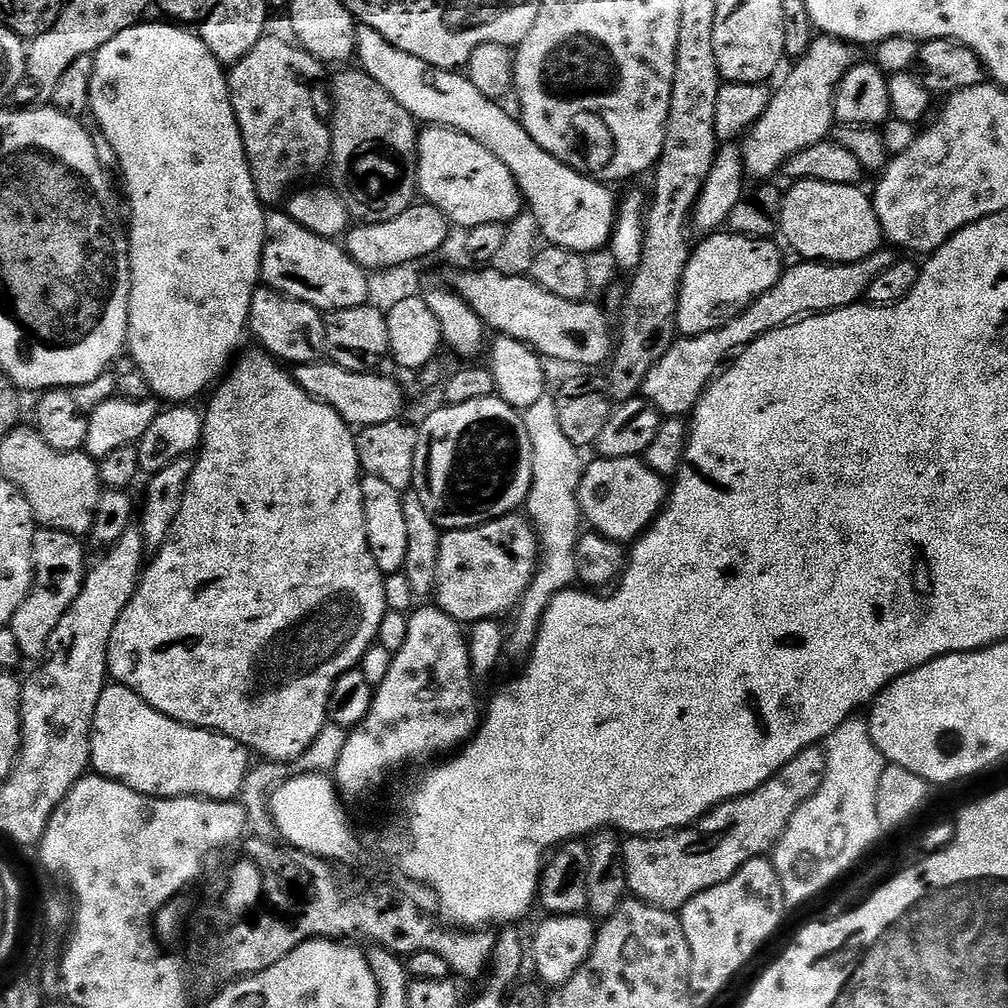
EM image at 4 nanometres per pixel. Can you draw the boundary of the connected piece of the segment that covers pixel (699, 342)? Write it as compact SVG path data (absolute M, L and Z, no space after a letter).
M881 250L862 258L856 264L796 262L793 268L791 265L780 275L780 280L770 291L759 296L742 314L726 322L726 326L710 330L701 336L680 336L674 341L670 350L662 354L658 366L654 366L650 374L646 374L643 399L649 400L658 409L661 417L687 417L725 365L758 338L768 332L785 328L787 324L803 317L833 312L861 303L868 295L870 282L874 282L874 278L878 278L882 270L890 270L890 266L896 264L898 256L895 251L892 252Z

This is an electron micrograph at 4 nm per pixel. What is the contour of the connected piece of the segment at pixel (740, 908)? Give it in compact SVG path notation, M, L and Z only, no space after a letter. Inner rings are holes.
M761 858L746 862L742 870L738 870L726 882L718 886L710 886L710 890L702 890L684 908L679 909L678 915L682 922L682 930L686 930L686 942L690 942L690 986L693 997L708 1000L716 996L748 963L752 955L775 934L784 920L784 891L778 878L778 870L771 859Z

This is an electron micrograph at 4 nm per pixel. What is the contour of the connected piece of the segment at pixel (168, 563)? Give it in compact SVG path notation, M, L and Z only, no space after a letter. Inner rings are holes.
M263 350L255 351L246 353L244 357L241 355L231 365L227 375L215 385L214 391L211 393L211 396L213 396L212 401L208 404L208 412L203 413L204 436L200 439L200 447L194 456L196 465L190 474L190 482L186 486L186 494L182 498L178 518L174 518L166 542L153 555L156 557L153 560L151 557L150 563L143 569L136 586L136 593L130 598L126 610L122 610L122 614L118 618L118 626L114 626L114 634L110 634L108 674L115 683L134 690L134 694L138 694L150 706L154 706L154 710L158 710L178 722L189 724L192 728L206 728L209 732L220 732L224 736L234 738L242 746L246 746L249 753L256 755L257 752L260 758L265 761L284 766L287 765L289 760L297 760L308 749L310 742L314 742L314 738L318 738L322 726L328 723L328 703L330 702L330 694L334 690L334 682L338 682L338 678L342 678L342 674L353 671L359 665L360 659L366 654L366 650L377 643L378 626L382 626L382 618L390 611L390 606L386 602L386 590L384 589L385 573L378 570L378 562L374 562L374 554L370 554L370 542L366 538L366 510L364 509L364 495L360 485L362 469L353 429L330 406L326 406L321 400L316 400L310 394L306 394L306 390L302 390L302 386L298 386L295 375L281 361L269 356Z

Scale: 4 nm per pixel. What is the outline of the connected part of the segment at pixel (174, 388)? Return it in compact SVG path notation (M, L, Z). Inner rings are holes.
M141 22L130 30L122 30L118 38L110 38L106 46L94 53L96 61L94 78L90 82L90 116L96 119L95 127L99 132L106 134L106 142L114 146L114 154L118 154L118 162L124 171L123 187L128 188L128 204L132 207L132 229L129 227L126 232L128 257L132 263L127 351L140 367L153 397L161 401L168 400L164 402L192 402L195 396L202 395L204 391L207 393L225 375L230 361L237 355L236 347L244 332L246 336L250 302L262 280L260 267L266 238L266 208L254 190L254 178L250 174L242 134L234 114L225 65L220 64L214 54L210 54L206 42L202 42L195 31L172 22L148 23Z

